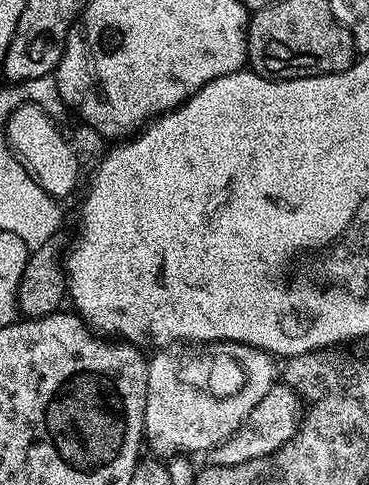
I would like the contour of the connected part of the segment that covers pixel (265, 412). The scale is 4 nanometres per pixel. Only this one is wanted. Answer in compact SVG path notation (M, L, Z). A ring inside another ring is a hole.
M277 383L271 391L246 415L246 419L234 431L230 439L226 439L215 449L211 450L210 461L214 465L237 465L238 463L250 463L250 459L262 459L274 451L278 451L300 429L300 423L304 419L306 406L300 397L289 385Z

